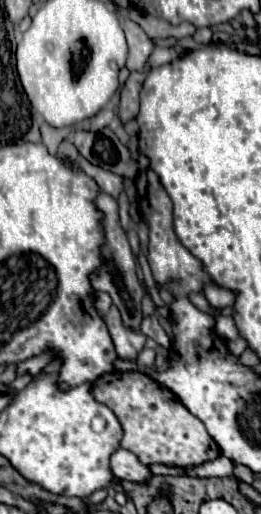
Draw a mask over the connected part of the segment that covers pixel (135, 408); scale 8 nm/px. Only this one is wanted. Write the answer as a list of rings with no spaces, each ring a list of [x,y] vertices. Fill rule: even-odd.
[[[108,372],[92,384],[92,394],[106,404],[122,422],[124,436],[120,446],[134,452],[142,464],[166,464],[192,468],[220,456],[218,444],[206,432],[206,426],[188,412],[188,408],[162,384],[142,372]]]

